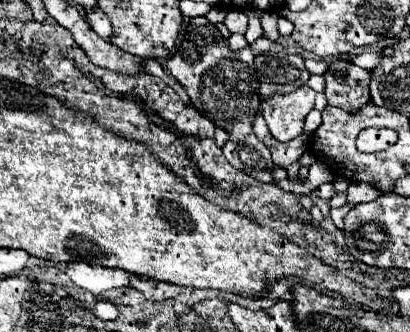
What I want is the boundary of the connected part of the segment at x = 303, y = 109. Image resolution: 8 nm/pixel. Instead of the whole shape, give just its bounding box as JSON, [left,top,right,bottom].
[261,85,315,141]

